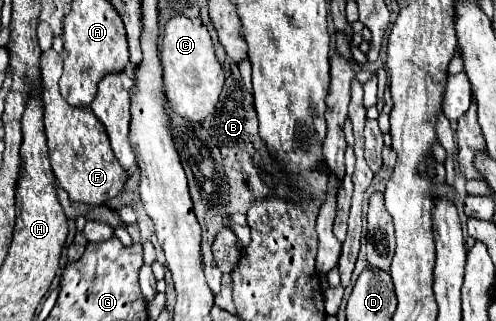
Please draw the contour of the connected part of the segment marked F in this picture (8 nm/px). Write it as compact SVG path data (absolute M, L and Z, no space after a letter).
M53 49L41 53L41 83L43 83L43 123L49 147L49 161L55 179L67 191L73 201L87 205L103 205L107 199L117 197L123 191L127 173L119 167L111 145L107 143L107 133L103 131L99 119L89 109L71 107L59 90L63 59Z

